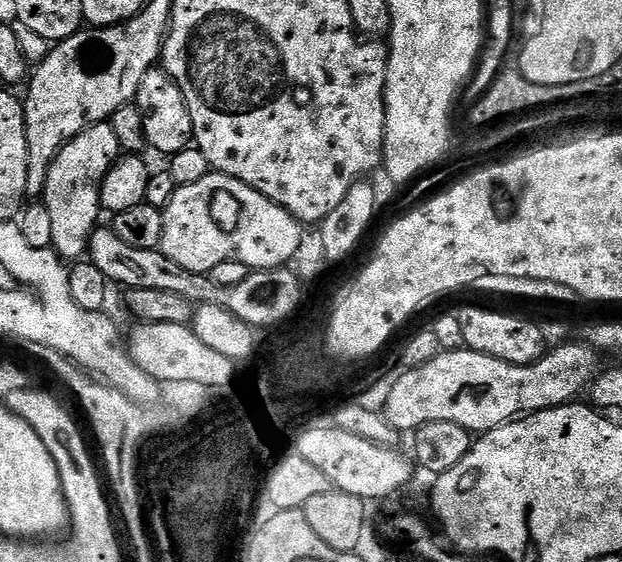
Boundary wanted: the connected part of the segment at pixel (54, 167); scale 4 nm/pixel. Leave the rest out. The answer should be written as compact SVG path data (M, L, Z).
M108 123L88 127L80 135L76 135L65 145L50 163L50 170L46 176L46 192L44 204L48 207L52 218L52 248L59 257L67 262L74 263L87 256L90 247L90 237L95 229L99 228L98 216L103 216L100 187L104 175L114 165L120 156L116 131Z

